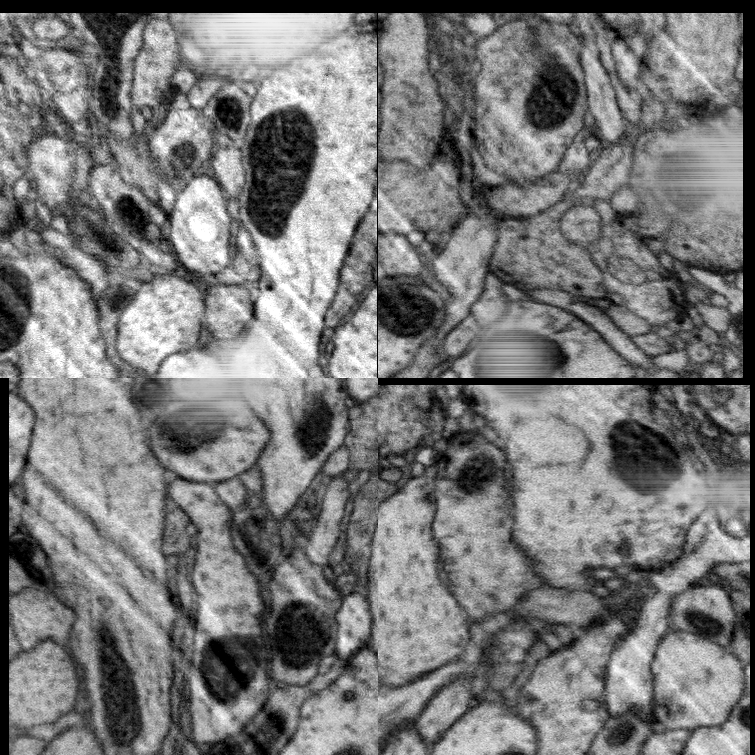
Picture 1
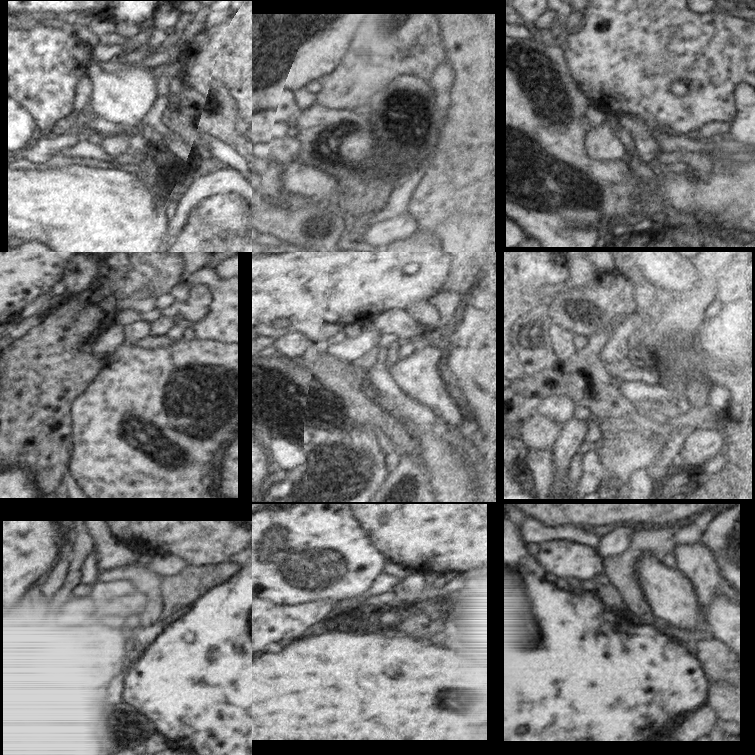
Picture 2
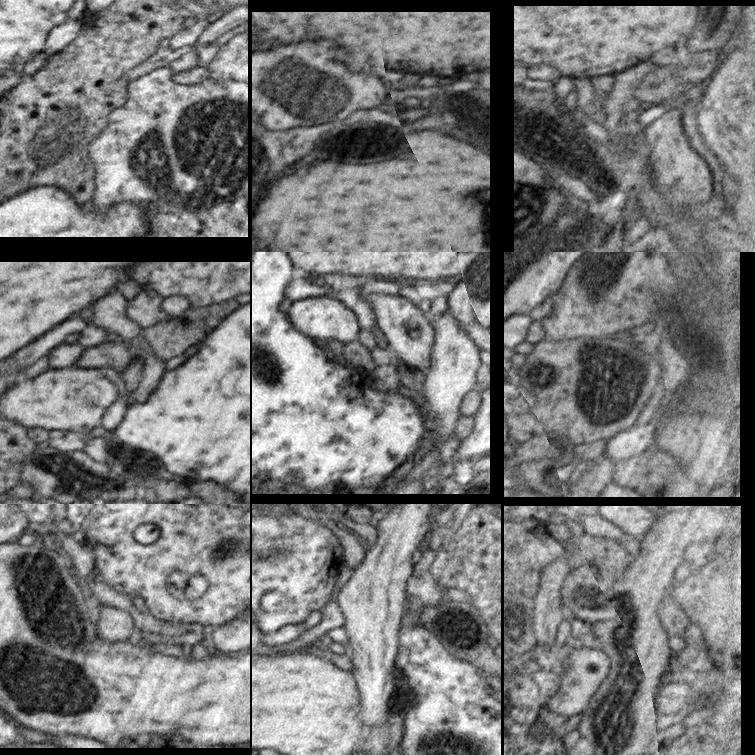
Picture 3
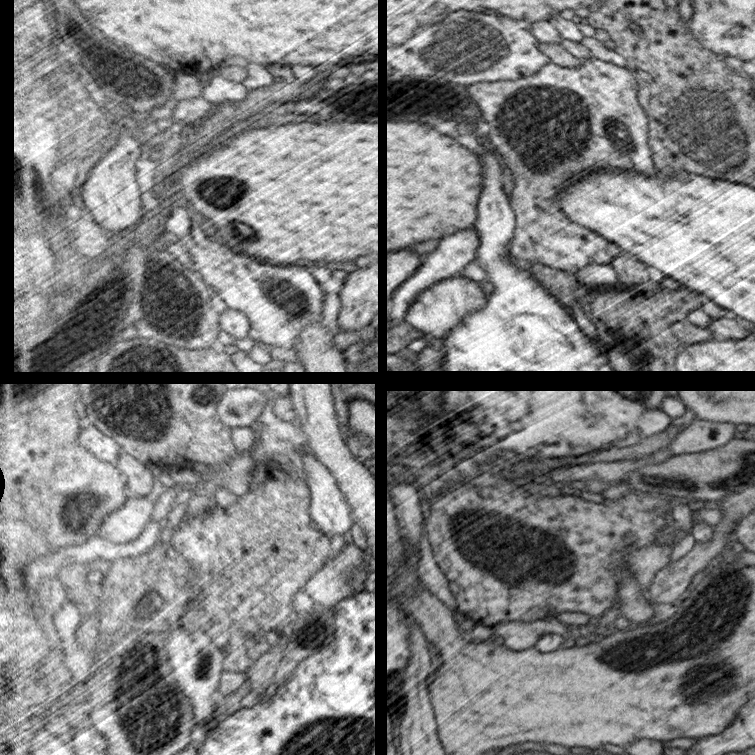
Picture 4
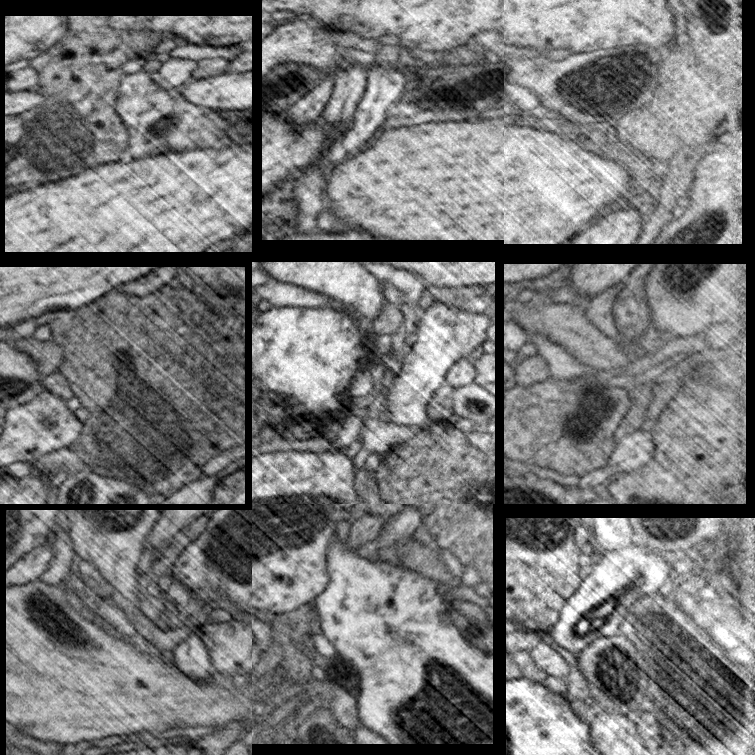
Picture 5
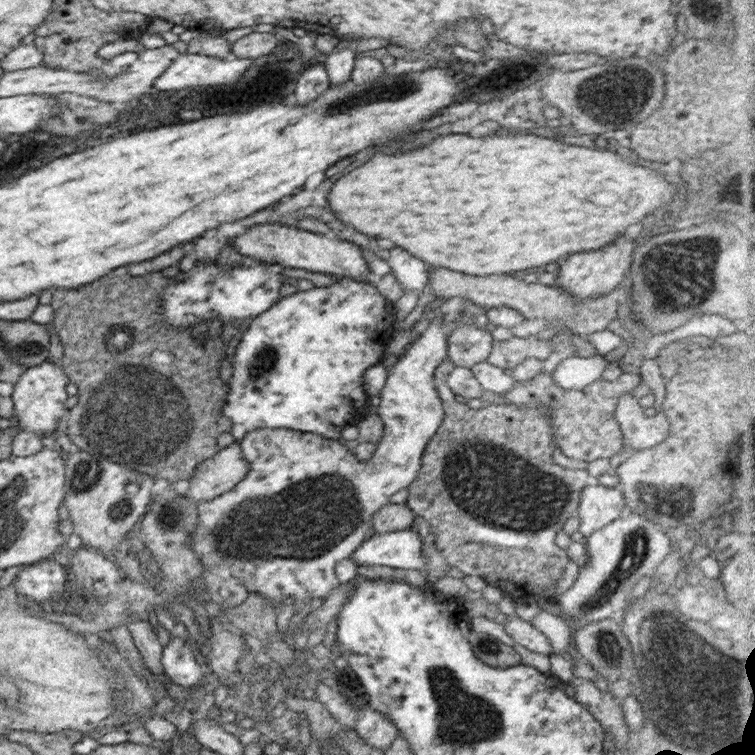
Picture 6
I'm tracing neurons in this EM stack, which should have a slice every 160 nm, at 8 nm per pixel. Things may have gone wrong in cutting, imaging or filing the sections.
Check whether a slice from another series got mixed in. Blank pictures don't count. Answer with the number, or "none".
1

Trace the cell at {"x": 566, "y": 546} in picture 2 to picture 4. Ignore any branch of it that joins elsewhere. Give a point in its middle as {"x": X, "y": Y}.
{"x": 437, "y": 309}

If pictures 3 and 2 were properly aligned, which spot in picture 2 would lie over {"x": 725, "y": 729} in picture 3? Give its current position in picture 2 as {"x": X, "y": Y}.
{"x": 743, "y": 474}

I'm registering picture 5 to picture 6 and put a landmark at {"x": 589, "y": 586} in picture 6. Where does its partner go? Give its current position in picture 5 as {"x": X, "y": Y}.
{"x": 591, "y": 600}

